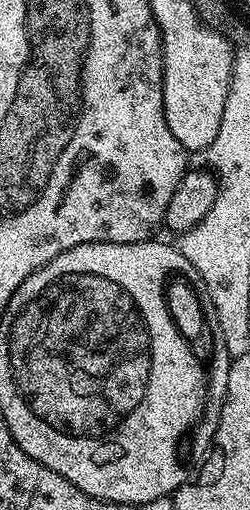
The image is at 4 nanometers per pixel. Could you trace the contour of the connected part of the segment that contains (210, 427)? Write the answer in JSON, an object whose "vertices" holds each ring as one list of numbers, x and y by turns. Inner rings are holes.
{"vertices":[[193,337,185,343,181,339,181,345,189,349,189,357,193,357,193,362,197,364,197,369,201,369,201,385,203,386,203,396,201,396,201,409,181,433,177,433,173,440,173,461,177,461,177,469,181,469,181,477,185,482,194,476,195,470,204,462,212,444,213,436,219,423,221,408,225,402,225,392,227,391,227,375,231,358,227,347,223,341,195,341]]}

